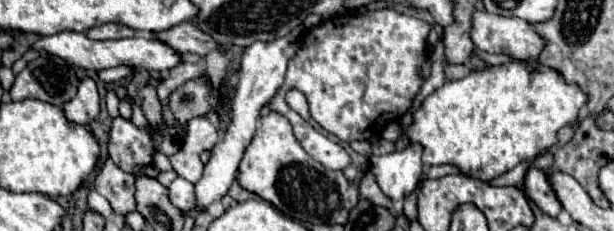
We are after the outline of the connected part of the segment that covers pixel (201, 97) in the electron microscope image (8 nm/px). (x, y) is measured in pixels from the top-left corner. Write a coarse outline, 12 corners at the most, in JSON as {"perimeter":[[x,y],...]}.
{"perimeter":[[207,78],[189,80],[169,98],[175,118],[193,116],[215,110]]}

